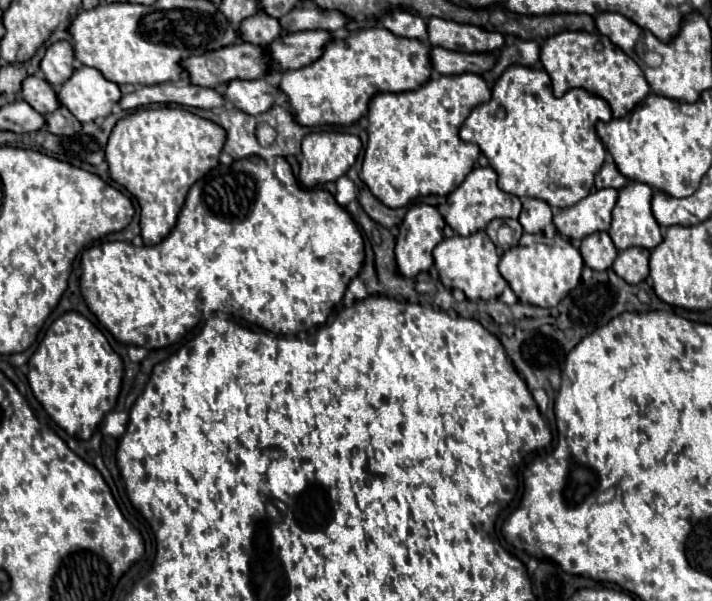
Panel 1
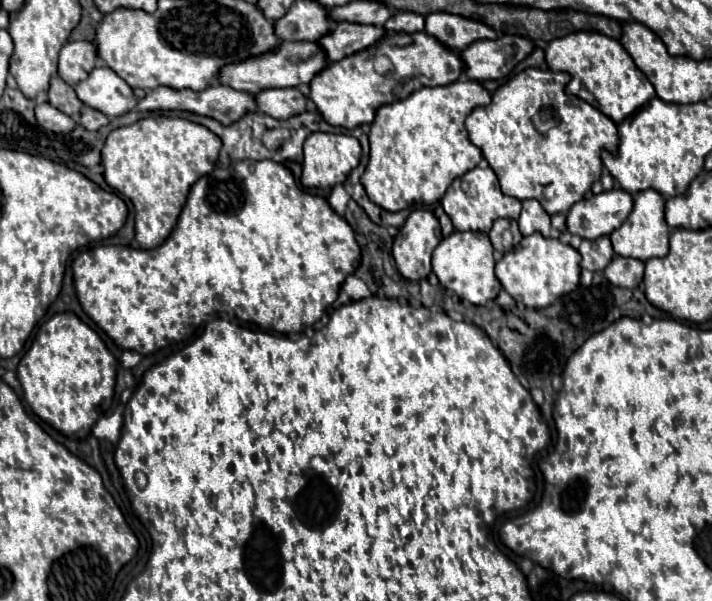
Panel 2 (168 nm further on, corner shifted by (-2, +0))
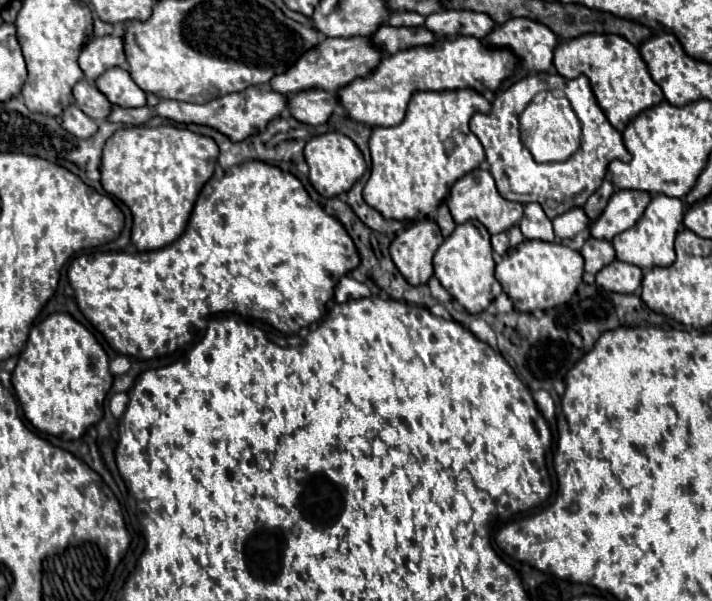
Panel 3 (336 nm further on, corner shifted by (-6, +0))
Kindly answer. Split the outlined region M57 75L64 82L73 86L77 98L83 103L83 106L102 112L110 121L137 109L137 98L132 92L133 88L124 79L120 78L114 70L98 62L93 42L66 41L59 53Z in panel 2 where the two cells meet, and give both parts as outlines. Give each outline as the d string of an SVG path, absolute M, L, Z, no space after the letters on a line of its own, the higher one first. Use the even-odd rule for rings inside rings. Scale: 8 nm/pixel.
M66 41L59 53L57 75L74 86L85 80L98 63L93 42Z
M98 63L86 79L73 88L83 106L102 112L110 121L137 109L133 88L102 63Z

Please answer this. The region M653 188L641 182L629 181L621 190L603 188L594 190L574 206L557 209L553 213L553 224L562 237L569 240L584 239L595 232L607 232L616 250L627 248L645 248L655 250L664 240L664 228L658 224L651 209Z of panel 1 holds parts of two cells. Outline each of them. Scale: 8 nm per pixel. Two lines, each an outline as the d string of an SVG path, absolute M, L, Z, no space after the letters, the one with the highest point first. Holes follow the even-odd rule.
M629 181L619 190L618 201L612 209L611 226L607 231L616 250L637 247L652 251L664 240L664 228L658 224L651 209L653 194L651 186L634 181Z
M615 188L594 190L574 206L554 210L553 224L557 232L569 240L581 241L595 232L607 232L618 195L619 190Z

